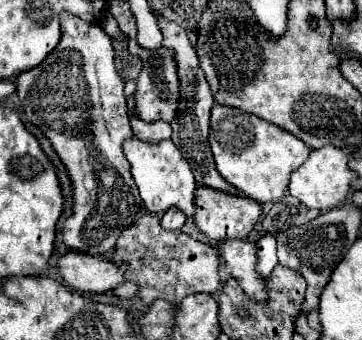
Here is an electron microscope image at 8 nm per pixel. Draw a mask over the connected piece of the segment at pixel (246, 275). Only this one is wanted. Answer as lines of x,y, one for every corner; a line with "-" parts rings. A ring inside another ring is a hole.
226,240
220,254
226,262
228,274
238,280
242,290
258,304
264,304
268,292
264,290
266,280
256,274
256,244
250,240

